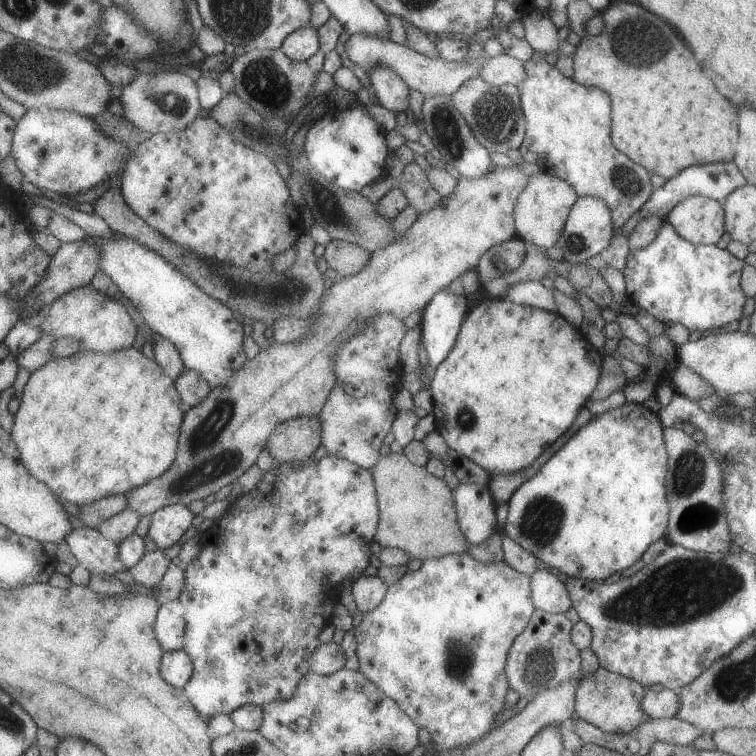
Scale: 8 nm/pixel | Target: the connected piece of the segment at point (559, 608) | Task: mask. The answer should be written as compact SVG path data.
M540 567L530 577L530 598L534 609L548 614L565 613L572 606L565 584L553 572Z

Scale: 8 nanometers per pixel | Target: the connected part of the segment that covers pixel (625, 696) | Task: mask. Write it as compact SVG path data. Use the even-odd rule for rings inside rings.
M598 667L593 673L584 675L579 682L575 692L574 712L580 720L599 728L601 731L610 734L628 734L643 725L643 722L646 722L649 718L640 708L640 699L645 695L645 692L646 689L632 679Z

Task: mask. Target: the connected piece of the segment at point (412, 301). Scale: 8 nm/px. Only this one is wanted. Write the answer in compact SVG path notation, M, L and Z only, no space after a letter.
M516 166L515 168L495 167L494 170L491 173L488 173L488 176L484 178L469 179L463 177L459 179L455 195L443 200L434 210L431 210L431 213L421 213L417 223L412 228L409 228L409 231L405 232L403 239L392 243L387 249L373 254L370 264L361 273L355 274L354 276L343 277L341 280L334 282L333 286L326 291L326 294L322 299L320 314L311 318L311 322L314 324L314 332L311 335L308 335L308 338L303 343L300 343L299 345L283 345L274 340L272 346L269 346L267 350L262 350L254 360L248 360L245 368L239 370L225 387L221 386L217 389L213 389L212 394L201 405L195 406L186 412L186 419L182 425L182 434L180 437L177 459L174 460L174 466L171 466L171 469L166 474L163 474L155 481L149 482L147 485L127 493L128 508L139 512L141 515L153 515L160 509L169 507L170 505L189 505L191 502L195 502L195 500L204 500L204 498L211 496L211 494L217 494L221 488L225 488L225 486L231 484L231 482L237 481L238 478L241 478L241 476L251 468L251 466L257 464L261 452L266 450L267 442L269 442L270 437L279 425L291 421L292 419L297 419L298 417L309 417L311 415L320 416L324 406L327 405L331 392L334 390L336 384L334 356L341 343L348 341L353 335L356 335L364 327L364 323L370 317L377 315L380 311L394 313L403 320L406 320L417 310L424 311L426 307L434 301L434 297L440 291L446 289L453 280L459 279L470 269L477 268L481 258L487 253L488 249L515 237L516 231L514 230L513 209L519 194L522 193L522 189L529 178L523 174L522 171L517 170L517 168L519 168L519 166Z

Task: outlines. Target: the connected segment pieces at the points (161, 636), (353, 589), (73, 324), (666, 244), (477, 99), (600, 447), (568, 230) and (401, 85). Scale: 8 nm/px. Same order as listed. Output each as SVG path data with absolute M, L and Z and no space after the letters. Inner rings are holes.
M180 599L160 606L156 634L166 652L184 649L187 628L186 607Z
M365 575L353 581L349 591L356 609L362 614L377 609L387 595L389 586L378 575Z
M92 284L76 287L51 304L48 314L40 325L44 335L55 339L75 338L84 350L95 353L115 353L132 347L139 328L129 315L127 306L110 295L99 291Z
M663 221L655 239L647 247L627 255L622 276L629 303L639 306L641 310L645 310L664 326L667 322L679 323L688 331L697 330L702 333L740 320L746 301L745 294L740 288L743 266L742 260L734 258L726 249L720 250L715 245L689 243L680 238L675 230L666 221Z
M482 77L469 80L456 94L453 94L452 102L454 106L463 114L467 120L471 131L475 137L491 153L501 153L505 155L507 151L517 149L522 145L525 138L526 120L522 114L521 92L514 85L494 86L487 83Z
M625 403L614 410L610 409L601 415L593 416L590 422L587 422L577 434L573 434L559 452L547 460L539 472L531 479L521 484L510 497L508 501L508 516L504 524L505 535L510 537L523 550L529 552L539 564L555 568L561 574L580 579L583 581L602 582L615 572L621 573L624 569L630 567L636 560L641 558L643 552L649 544L656 542L659 538L666 535L666 523L668 520L668 507L665 499L664 477L666 470L667 454L662 440L662 428L665 424L659 419L657 414L653 414L647 408L634 403Z
M578 197L569 210L563 231L554 247L563 253L563 261L573 265L581 265L587 259L605 250L615 230L610 220L610 213L602 201L594 197Z
M375 65L368 76L382 106L397 113L409 107L407 94L411 88L395 70L386 65Z

